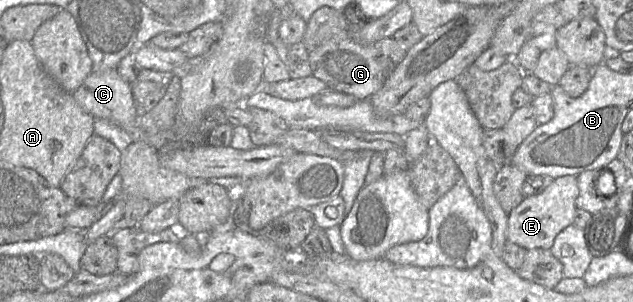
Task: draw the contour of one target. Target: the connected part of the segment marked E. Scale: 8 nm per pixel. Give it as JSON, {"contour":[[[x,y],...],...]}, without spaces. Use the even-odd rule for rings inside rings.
{"contour":[[[565,175],[554,179],[541,193],[524,197],[508,214],[507,241],[526,250],[550,249],[556,236],[573,223],[578,195],[577,176]]]}

